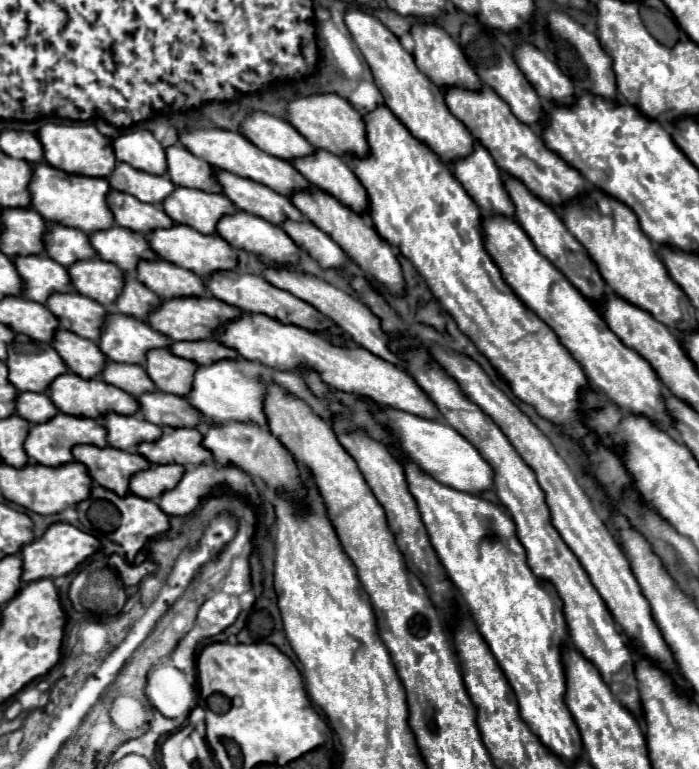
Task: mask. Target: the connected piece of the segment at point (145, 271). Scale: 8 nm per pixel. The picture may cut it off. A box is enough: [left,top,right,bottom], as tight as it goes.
[138,261,206,299]

